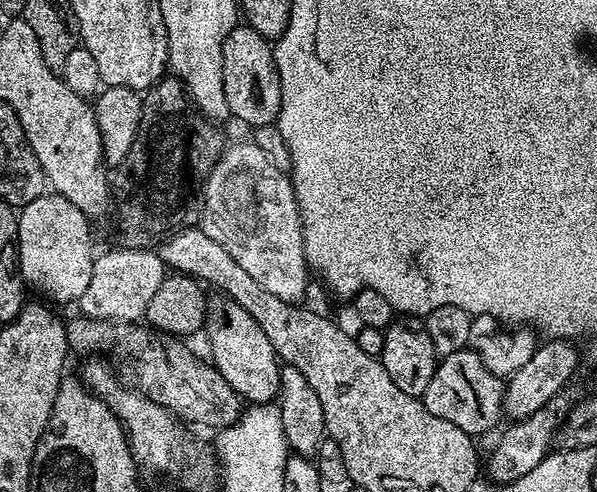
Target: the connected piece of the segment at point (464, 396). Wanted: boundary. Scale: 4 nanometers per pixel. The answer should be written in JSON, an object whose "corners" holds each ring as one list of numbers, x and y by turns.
{"corners":[[471,349,455,351,437,362,434,377,430,377,430,385,426,385,422,401,434,417,442,417,442,421,458,425,458,429,467,435,479,437,487,431,497,430,496,422,504,415,504,384,501,376,482,365,482,357,478,357,478,353]]}

